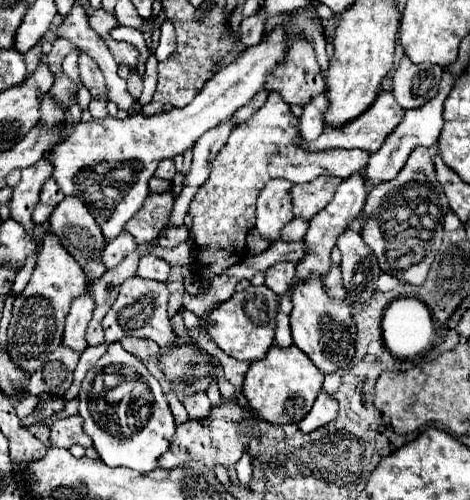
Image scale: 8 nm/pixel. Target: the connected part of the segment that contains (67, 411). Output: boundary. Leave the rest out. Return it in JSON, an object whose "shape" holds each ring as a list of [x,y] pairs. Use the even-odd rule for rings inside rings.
{"shape":[[[77,395],[74,400],[67,402],[64,410],[48,418],[48,420],[44,422],[44,425],[46,424],[48,427],[51,427],[52,424],[59,419],[78,414],[78,398],[79,397]]]}

